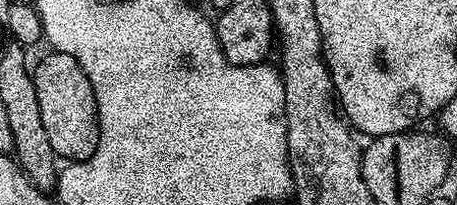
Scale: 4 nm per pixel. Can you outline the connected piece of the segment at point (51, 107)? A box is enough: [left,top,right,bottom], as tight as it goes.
[32,52,100,163]

